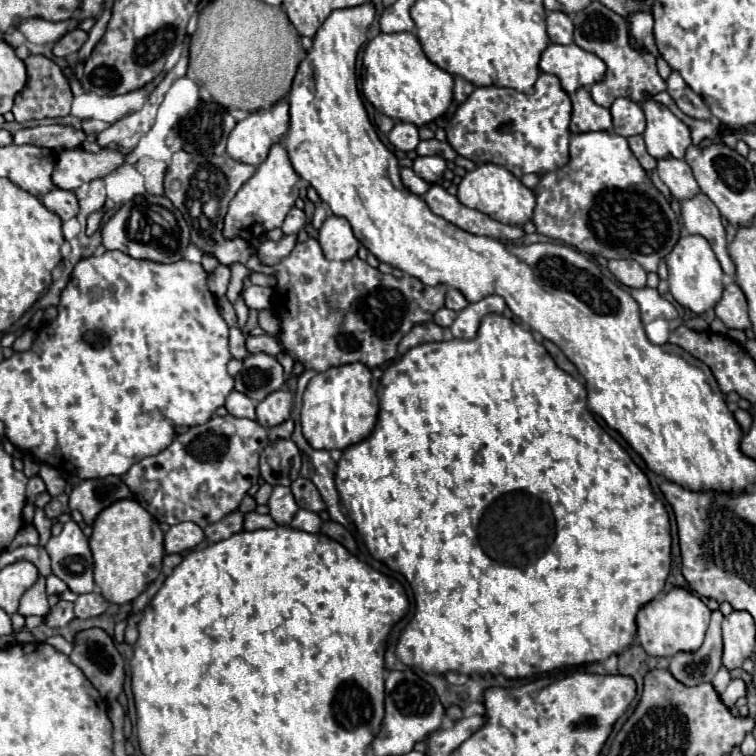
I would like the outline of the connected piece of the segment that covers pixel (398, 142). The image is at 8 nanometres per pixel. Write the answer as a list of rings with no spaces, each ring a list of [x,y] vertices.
[[[398,121],[394,125],[394,129],[390,131],[388,135],[390,143],[400,149],[400,151],[414,151],[416,145],[420,143],[420,137],[418,137],[418,127],[412,125],[412,123],[402,123]]]

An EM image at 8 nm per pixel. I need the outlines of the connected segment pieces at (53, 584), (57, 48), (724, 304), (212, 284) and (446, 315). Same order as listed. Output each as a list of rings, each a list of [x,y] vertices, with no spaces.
[[[50,575],[48,577],[48,583],[46,583],[48,595],[62,595],[66,589],[68,589],[68,585],[62,579],[58,579],[56,575]]]
[[[74,29],[70,33],[66,33],[56,45],[54,45],[54,55],[56,57],[70,57],[74,53],[78,53],[78,49],[82,47],[82,43],[88,39],[88,33],[82,29]]]
[[[728,283],[724,287],[724,295],[716,305],[716,317],[724,321],[726,327],[730,329],[750,329],[750,319],[748,319],[748,305],[742,289],[736,283]]]
[[[218,265],[210,275],[208,275],[208,287],[210,291],[216,295],[216,297],[222,297],[228,289],[228,283],[230,283],[230,267],[224,267],[224,265]]]
[[[442,307],[442,309],[438,309],[438,311],[436,311],[436,315],[434,315],[434,323],[436,323],[438,327],[450,327],[450,325],[452,325],[452,321],[454,321],[454,317],[456,317],[456,313],[454,313],[454,311],[450,311],[450,309]]]

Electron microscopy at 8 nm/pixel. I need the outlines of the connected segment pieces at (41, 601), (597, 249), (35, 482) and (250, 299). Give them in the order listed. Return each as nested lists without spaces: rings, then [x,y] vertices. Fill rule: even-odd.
[[[40,575],[38,581],[24,593],[22,601],[20,601],[20,609],[18,613],[20,615],[46,615],[50,605],[48,605],[48,595],[44,591],[44,583],[46,583],[46,577]]]
[[[608,131],[572,135],[568,165],[542,175],[540,183],[534,189],[534,195],[536,209],[532,221],[536,225],[536,231],[592,257],[600,255],[604,259],[634,259],[644,267],[646,273],[650,273],[658,271],[658,263],[672,251],[672,247],[680,239],[680,217],[672,211],[668,199],[654,187],[640,163],[636,163],[636,155],[628,151],[628,141]]]
[[[32,477],[32,479],[28,481],[28,485],[26,485],[26,499],[28,499],[28,503],[34,503],[36,497],[38,497],[40,493],[44,493],[44,491],[46,491],[44,481],[42,481],[40,477]]]
[[[252,285],[244,291],[244,301],[250,309],[270,309],[272,307],[272,295],[274,291],[270,287],[258,287],[258,285]]]

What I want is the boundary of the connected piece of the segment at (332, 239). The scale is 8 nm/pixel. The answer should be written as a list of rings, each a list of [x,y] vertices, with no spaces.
[[[328,217],[318,231],[318,243],[326,259],[352,259],[358,251],[352,227],[342,217]]]

